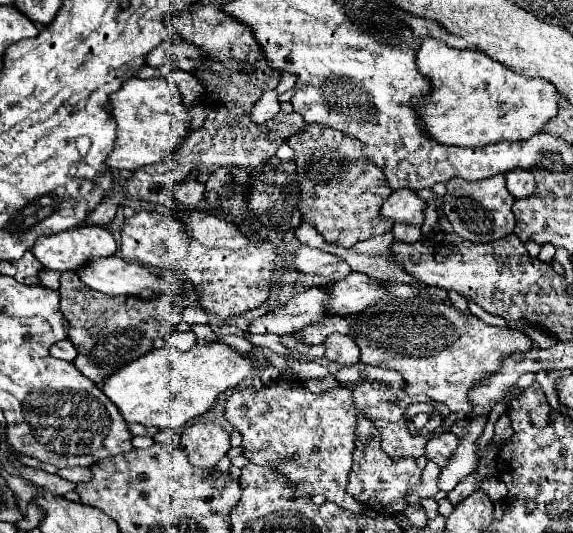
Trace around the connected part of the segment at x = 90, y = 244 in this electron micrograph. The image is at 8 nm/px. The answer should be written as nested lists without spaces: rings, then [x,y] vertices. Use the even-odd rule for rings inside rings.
[[[77,226],[53,236],[43,236],[37,238],[35,246],[31,248],[31,252],[35,254],[35,258],[49,270],[77,270],[79,266],[83,266],[85,260],[89,258],[97,258],[97,256],[113,256],[117,250],[115,238],[103,228],[103,226]]]

